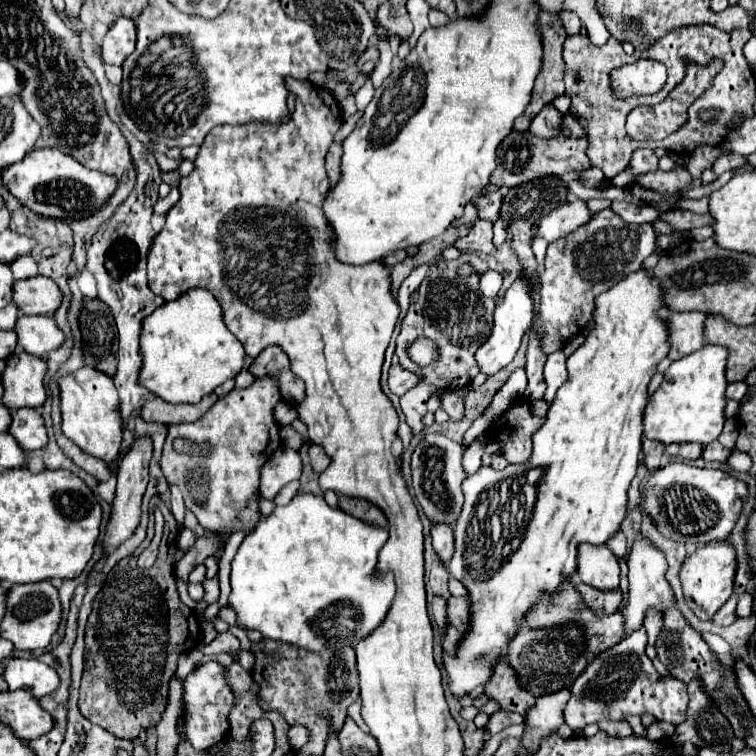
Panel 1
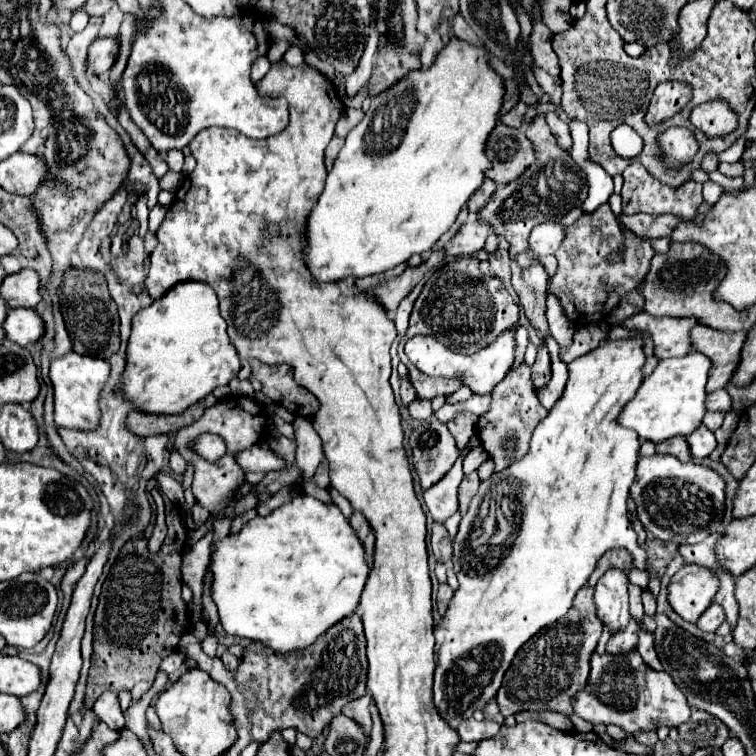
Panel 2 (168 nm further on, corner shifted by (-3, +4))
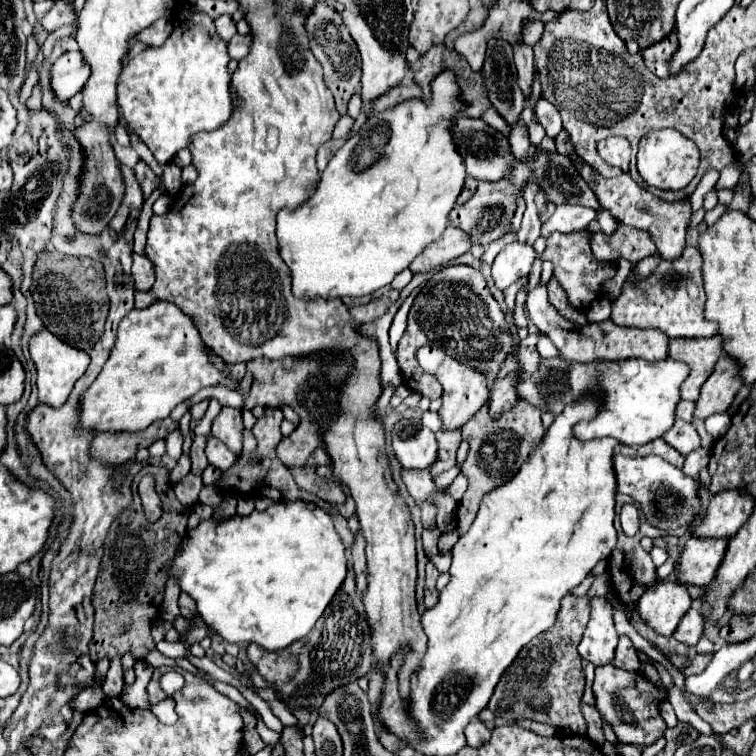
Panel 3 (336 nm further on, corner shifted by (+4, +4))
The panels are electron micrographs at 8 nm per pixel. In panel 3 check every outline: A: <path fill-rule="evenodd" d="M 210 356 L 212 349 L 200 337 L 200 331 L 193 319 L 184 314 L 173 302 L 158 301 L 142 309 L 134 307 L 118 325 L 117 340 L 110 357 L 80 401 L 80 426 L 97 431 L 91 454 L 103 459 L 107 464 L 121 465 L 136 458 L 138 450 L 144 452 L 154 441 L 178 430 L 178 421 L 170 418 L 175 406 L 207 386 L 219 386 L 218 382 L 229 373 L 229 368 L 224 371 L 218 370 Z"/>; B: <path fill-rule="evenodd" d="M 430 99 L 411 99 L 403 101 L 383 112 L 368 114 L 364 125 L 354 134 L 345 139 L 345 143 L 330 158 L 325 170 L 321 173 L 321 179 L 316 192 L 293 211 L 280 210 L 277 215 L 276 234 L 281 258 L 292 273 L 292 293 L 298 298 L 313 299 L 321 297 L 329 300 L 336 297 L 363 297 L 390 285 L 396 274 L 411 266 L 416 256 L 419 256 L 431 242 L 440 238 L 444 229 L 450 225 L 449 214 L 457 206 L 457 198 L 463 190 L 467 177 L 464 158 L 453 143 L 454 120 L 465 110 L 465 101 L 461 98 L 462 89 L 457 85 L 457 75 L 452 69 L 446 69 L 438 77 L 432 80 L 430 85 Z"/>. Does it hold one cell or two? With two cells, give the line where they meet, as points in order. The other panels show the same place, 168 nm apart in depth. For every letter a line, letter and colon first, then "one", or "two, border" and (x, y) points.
A: two, border (169, 417), (157, 419), (143, 429), (136, 431), (102, 430), (97, 432)
B: one

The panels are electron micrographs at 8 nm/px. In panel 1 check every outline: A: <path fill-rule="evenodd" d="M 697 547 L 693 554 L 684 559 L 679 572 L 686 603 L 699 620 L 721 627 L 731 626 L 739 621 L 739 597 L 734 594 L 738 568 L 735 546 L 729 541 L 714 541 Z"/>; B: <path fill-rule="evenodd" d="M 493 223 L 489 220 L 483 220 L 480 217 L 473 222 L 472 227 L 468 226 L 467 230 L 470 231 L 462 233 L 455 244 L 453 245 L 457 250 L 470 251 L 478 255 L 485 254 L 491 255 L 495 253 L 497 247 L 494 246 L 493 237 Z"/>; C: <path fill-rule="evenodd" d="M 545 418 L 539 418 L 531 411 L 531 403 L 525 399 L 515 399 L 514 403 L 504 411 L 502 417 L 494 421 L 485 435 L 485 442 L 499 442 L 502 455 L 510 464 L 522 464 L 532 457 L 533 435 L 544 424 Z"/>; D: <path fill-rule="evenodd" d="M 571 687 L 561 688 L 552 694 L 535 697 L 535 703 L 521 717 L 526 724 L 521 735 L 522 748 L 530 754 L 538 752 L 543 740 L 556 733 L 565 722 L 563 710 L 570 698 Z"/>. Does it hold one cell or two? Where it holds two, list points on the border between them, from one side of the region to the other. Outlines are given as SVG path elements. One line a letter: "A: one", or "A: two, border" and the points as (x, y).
A: two, border (734, 594), (715, 612), (712, 618), (713, 622)
B: one
C: one
D: one

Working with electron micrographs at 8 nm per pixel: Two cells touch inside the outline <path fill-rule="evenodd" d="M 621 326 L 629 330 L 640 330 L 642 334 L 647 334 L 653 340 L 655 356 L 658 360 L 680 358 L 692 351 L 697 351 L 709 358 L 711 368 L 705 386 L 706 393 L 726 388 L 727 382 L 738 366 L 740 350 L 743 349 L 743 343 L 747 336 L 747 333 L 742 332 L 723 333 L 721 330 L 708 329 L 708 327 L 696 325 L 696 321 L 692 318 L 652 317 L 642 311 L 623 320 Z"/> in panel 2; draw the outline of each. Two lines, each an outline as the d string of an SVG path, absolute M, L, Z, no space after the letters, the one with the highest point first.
M639 311L623 320L621 326L647 334L653 340L658 360L680 358L692 352L688 337L693 326L696 326L696 321L692 318L652 317Z
M702 325L693 326L688 337L692 351L709 358L711 368L705 386L706 393L726 388L740 360L747 333L723 333Z

